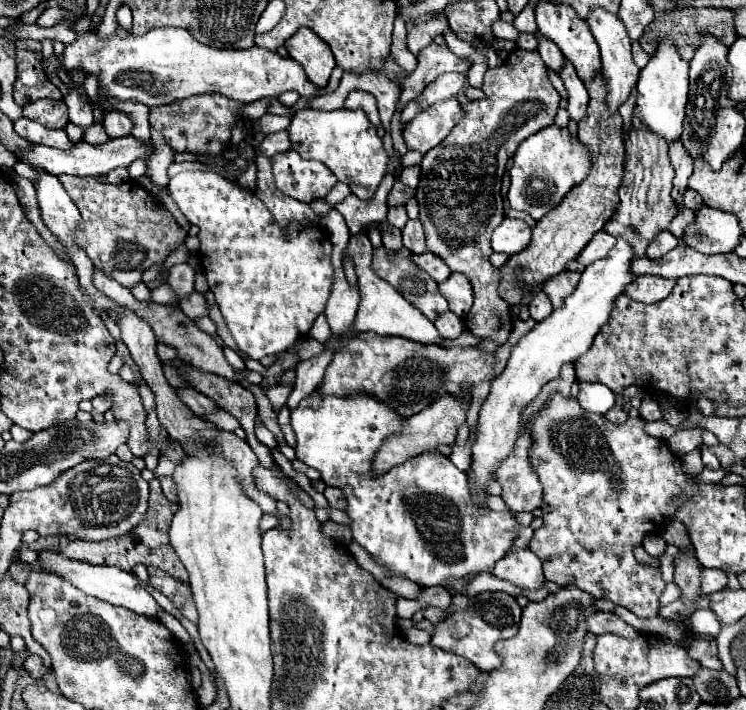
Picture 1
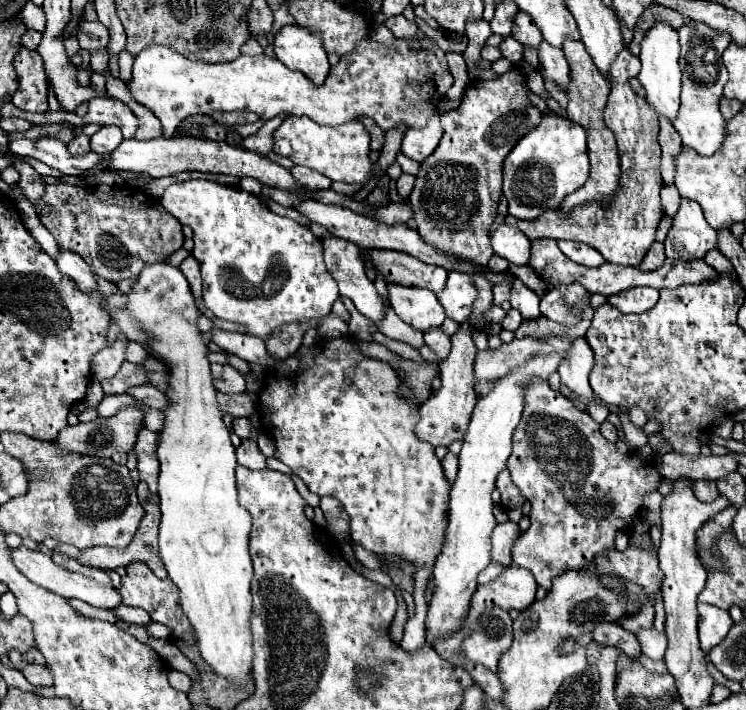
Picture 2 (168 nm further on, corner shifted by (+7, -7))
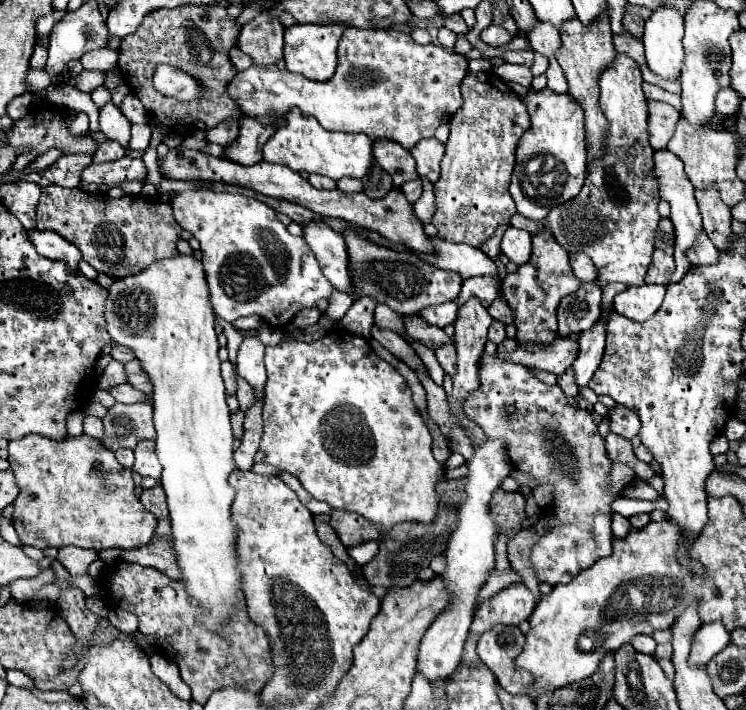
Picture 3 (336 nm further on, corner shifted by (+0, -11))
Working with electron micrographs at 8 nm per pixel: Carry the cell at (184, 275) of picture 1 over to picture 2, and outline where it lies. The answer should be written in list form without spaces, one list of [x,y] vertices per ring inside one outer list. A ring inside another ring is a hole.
[[[155,264],[151,268],[145,268],[137,280],[133,282],[131,292],[127,294],[129,302],[127,302],[127,310],[131,312],[131,316],[135,316],[139,320],[139,324],[145,328],[145,332],[151,332],[151,340],[155,340],[155,344],[151,346],[151,354],[159,356],[169,368],[171,368],[171,388],[167,390],[167,396],[171,396],[171,400],[175,400],[175,404],[171,404],[171,408],[165,408],[165,426],[159,432],[159,446],[157,446],[157,456],[161,462],[161,472],[159,472],[159,498],[161,498],[161,526],[159,526],[159,550],[161,550],[161,558],[165,564],[165,570],[169,572],[169,578],[177,584],[179,588],[179,596],[181,596],[181,608],[185,612],[185,616],[189,618],[189,622],[193,624],[195,632],[197,632],[197,646],[199,652],[203,656],[203,660],[213,668],[215,674],[231,680],[235,684],[235,688],[247,688],[249,680],[251,680],[251,670],[253,670],[253,632],[251,632],[251,614],[253,614],[253,598],[251,598],[251,578],[253,578],[253,562],[251,562],[251,554],[249,554],[249,534],[251,534],[251,514],[237,502],[237,488],[235,488],[235,448],[229,440],[229,430],[223,424],[223,416],[217,408],[217,400],[215,400],[215,388],[211,384],[211,372],[209,372],[209,360],[207,360],[207,348],[203,348],[203,338],[201,332],[197,328],[197,306],[191,294],[191,288],[185,280],[185,276],[181,274],[179,268],[173,268],[169,264]]]

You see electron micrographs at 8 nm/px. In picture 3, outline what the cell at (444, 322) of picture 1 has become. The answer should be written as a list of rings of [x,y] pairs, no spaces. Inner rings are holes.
[[[444,344],[442,348],[436,350],[436,358],[438,358],[440,366],[444,368],[444,372],[448,376],[454,376],[454,372],[456,372],[456,348],[452,344]]]

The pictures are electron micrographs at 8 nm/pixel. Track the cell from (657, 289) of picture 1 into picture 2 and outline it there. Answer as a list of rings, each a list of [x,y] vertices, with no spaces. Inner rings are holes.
[[[631,288],[631,290],[623,290],[619,294],[613,294],[607,298],[609,304],[613,304],[615,308],[619,308],[625,314],[641,314],[651,310],[651,306],[657,304],[659,300],[659,290],[655,288]]]

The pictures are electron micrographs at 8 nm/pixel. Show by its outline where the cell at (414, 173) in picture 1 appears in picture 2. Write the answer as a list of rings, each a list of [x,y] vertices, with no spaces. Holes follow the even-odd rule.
[[[401,174],[399,180],[397,180],[397,192],[399,192],[399,196],[409,198],[409,194],[411,194],[411,190],[413,190],[413,182],[415,182],[415,176],[411,176],[411,174]]]

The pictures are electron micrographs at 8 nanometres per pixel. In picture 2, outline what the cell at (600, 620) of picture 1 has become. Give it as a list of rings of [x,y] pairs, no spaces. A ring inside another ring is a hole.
[[[599,622],[593,630],[593,640],[601,646],[615,646],[619,650],[623,650],[627,656],[635,658],[641,654],[639,650],[639,642],[635,638],[635,634],[623,630],[619,624],[611,624],[611,622]]]

